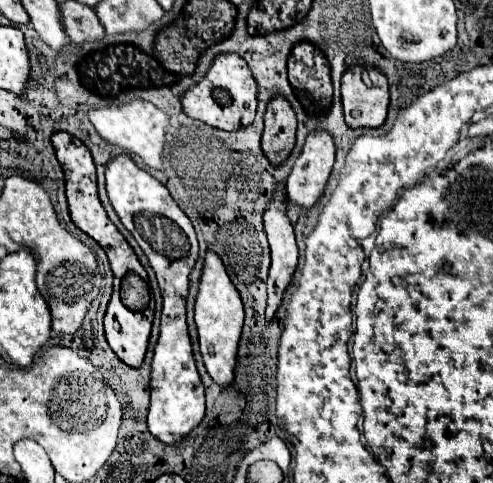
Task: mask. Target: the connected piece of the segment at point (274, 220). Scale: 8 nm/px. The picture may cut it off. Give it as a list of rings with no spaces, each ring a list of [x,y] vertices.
[[[279,188],[279,196],[275,196],[275,200],[271,202],[271,208],[267,208],[263,220],[265,220],[265,232],[267,232],[267,240],[271,246],[271,270],[269,270],[269,278],[267,278],[267,322],[271,322],[275,318],[275,312],[279,310],[281,302],[283,302],[283,294],[287,290],[287,286],[293,280],[295,268],[297,268],[297,260],[299,260],[299,252],[297,252],[297,244],[295,244],[295,234],[293,234],[293,226],[289,224],[289,218],[285,214],[285,206],[287,206],[287,198],[283,188]]]

